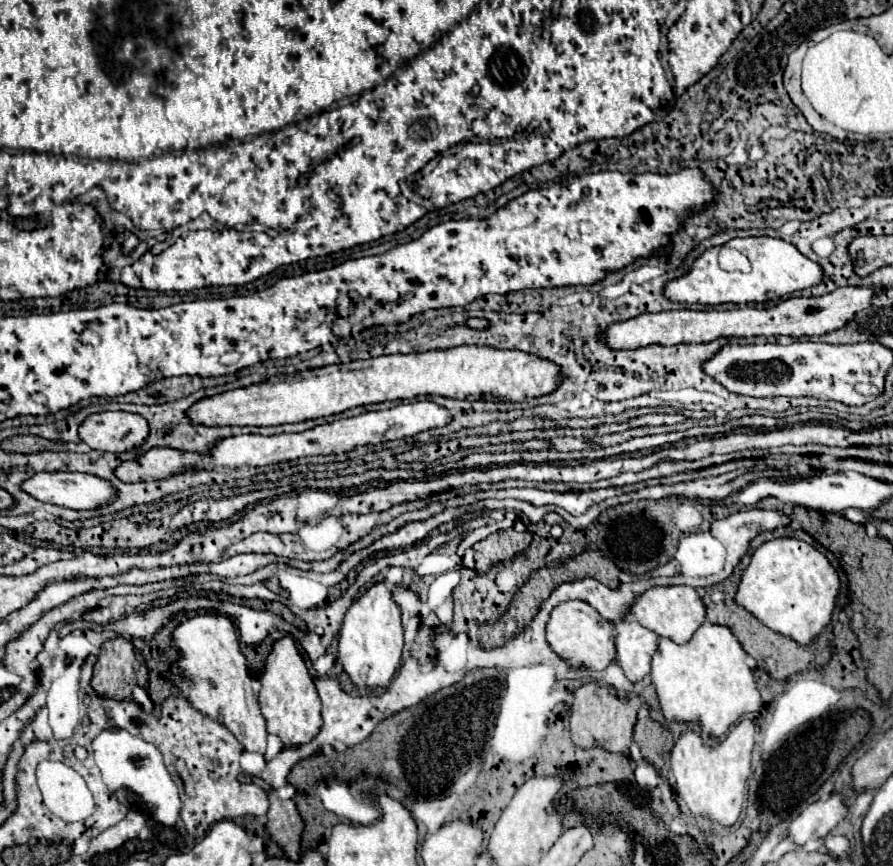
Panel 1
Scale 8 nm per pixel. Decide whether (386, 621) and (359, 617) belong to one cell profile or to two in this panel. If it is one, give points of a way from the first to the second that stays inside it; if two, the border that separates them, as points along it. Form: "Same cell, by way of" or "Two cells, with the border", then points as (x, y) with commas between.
Same cell, by way of (372, 615)

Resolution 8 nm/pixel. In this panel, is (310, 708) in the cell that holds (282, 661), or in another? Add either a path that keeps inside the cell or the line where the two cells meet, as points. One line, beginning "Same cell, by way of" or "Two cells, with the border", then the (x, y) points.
Same cell, by way of (296, 683)

